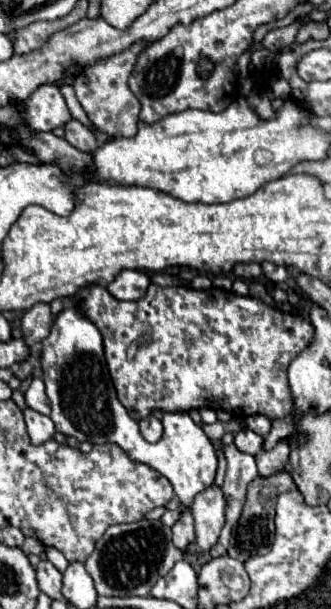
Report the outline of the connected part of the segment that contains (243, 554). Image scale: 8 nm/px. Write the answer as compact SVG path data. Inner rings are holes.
M273 474L273 476L267 476L267 478L255 478L249 484L243 514L239 518L239 524L235 528L235 534L233 534L231 546L229 546L229 556L231 558L235 558L239 562L245 562L251 556L269 552L269 546L273 544L273 534L275 534L273 518L275 518L277 496L283 494L283 492L289 492L289 490L295 490L295 482L293 482L291 474Z

